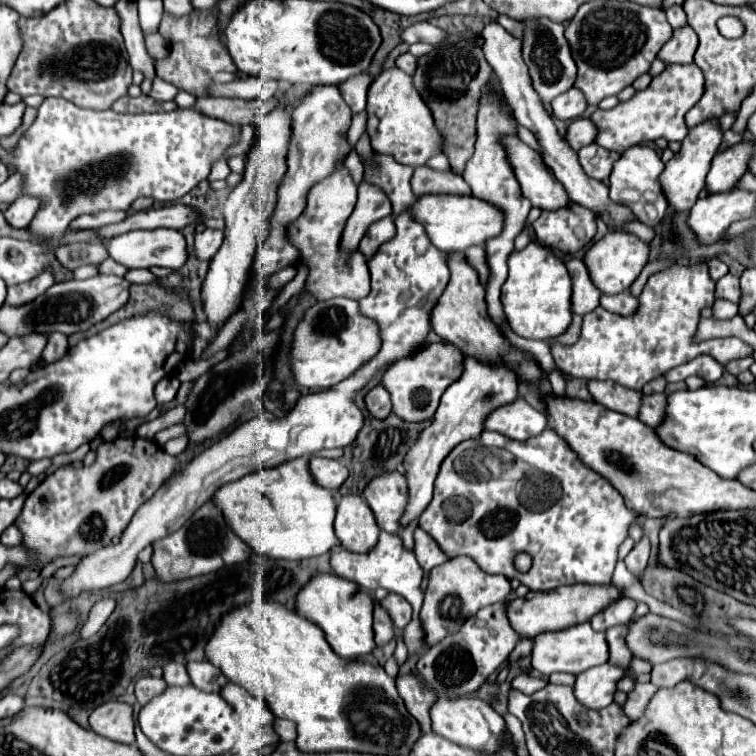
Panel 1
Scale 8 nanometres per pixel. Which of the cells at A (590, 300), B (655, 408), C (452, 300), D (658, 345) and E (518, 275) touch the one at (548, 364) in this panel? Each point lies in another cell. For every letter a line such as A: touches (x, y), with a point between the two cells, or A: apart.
A: apart
B: apart
C: touches (521, 349)
D: touches (556, 364)
E: touches (525, 338)

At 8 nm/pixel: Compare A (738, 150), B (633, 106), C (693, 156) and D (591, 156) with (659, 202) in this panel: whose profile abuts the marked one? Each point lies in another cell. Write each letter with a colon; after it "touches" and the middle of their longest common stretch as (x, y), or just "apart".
A: apart
B: touches (635, 145)
C: touches (661, 187)
D: touches (613, 165)

